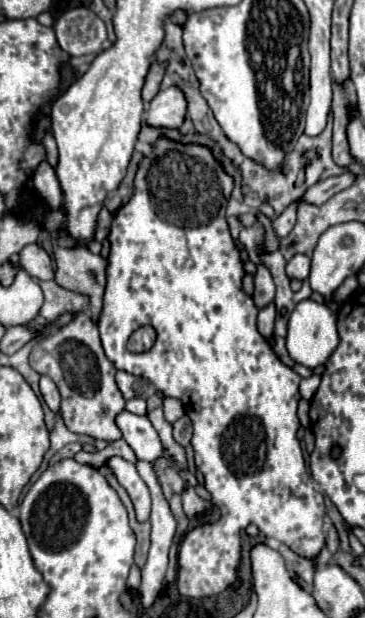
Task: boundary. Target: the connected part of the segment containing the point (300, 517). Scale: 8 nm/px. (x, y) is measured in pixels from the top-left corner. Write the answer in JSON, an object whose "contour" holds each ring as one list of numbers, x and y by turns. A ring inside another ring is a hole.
{"contour":[[157,138,157,142,151,146,151,154,143,156,141,162,137,164,137,174,135,174,135,192,131,196,131,200,123,206,119,206,119,210,113,216,113,224,111,224,111,232,109,232,109,256,107,256,107,286,105,286,105,296,103,296,103,312,99,318,99,332,101,332,101,342,105,348,107,358,117,366,117,370,125,370,129,374,147,378,159,392,163,392,165,396,173,396,179,398,185,406,187,416,193,422,193,438,191,444,195,448,195,464,197,468,203,472,205,476,205,488,211,494,211,502,217,504,217,508,221,510,221,516,217,522,213,524,199,524,193,530,189,530,181,544,179,544,179,568,177,568,177,588,183,596,189,598,209,598,209,596,217,596,223,590,227,590,235,578,237,578,237,566,239,566,239,556,241,556,241,540,239,540,239,532,243,528,247,528,249,524,255,524,259,528,259,532,265,538,275,538,283,544,287,544,295,554,315,560,319,556,319,552,325,546,325,534,323,534,323,518,325,518,325,504,323,504,323,494,319,494,315,490,315,482,309,478,307,468,305,468,305,460,303,460,303,452,301,452,301,444,297,440,297,430,299,430,299,418,297,418,297,402,301,400,299,396,299,382,301,376,295,374,291,368,287,368,271,350,269,342,257,332,255,320,257,320,257,312,259,308,255,306,253,298,247,296,243,292,243,276,245,276,245,268,241,262,241,254,229,234,229,226,225,220,225,196,229,200,233,190,233,178,223,170,223,166,217,162,217,158,213,156,213,152,207,146,201,144,179,144,175,140,169,138],[173,222,207,222,201,226,177,226],[141,326,153,326,157,332,155,344,151,350,141,352,141,354,133,354,127,352,125,344,129,340,129,336,141,328]]}

